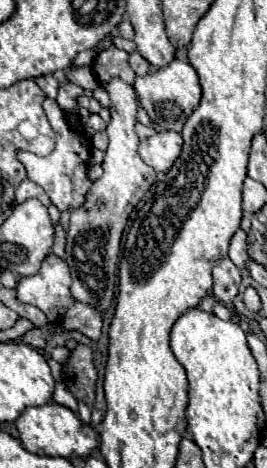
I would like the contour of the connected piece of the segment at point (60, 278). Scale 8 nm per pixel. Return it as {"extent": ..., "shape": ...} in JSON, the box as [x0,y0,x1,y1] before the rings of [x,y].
{"extent":[16,254,76,324],"shape":[[[50,254],[40,272],[34,276],[20,278],[16,292],[18,300],[24,304],[32,304],[40,308],[52,324],[60,322],[66,310],[76,302],[70,294],[72,276],[64,258]]]}

